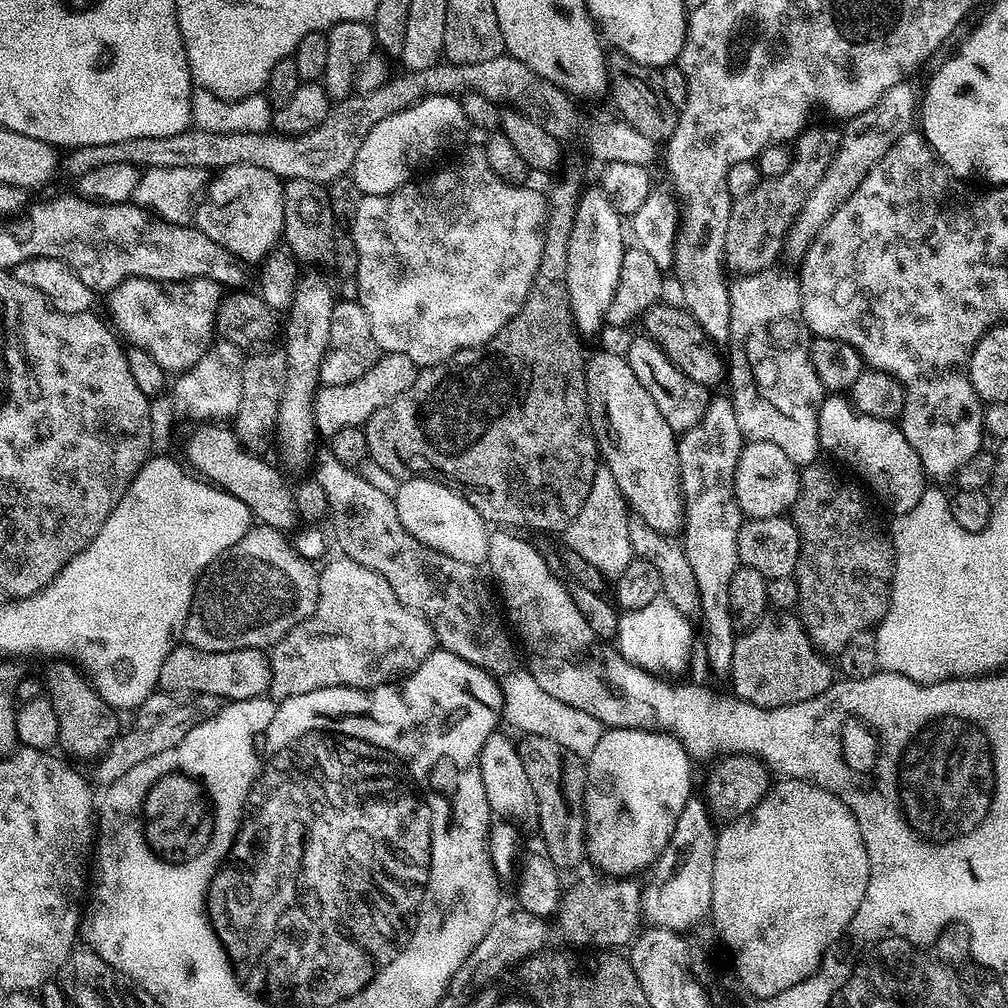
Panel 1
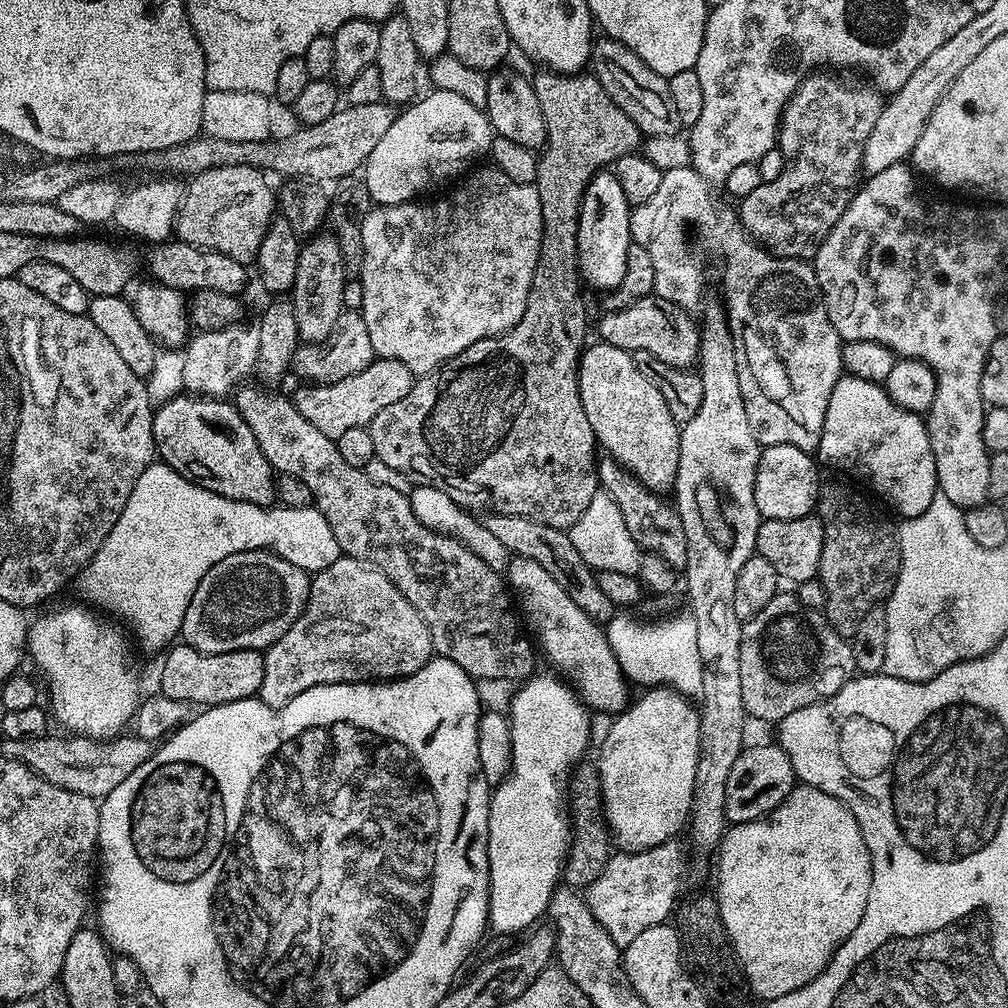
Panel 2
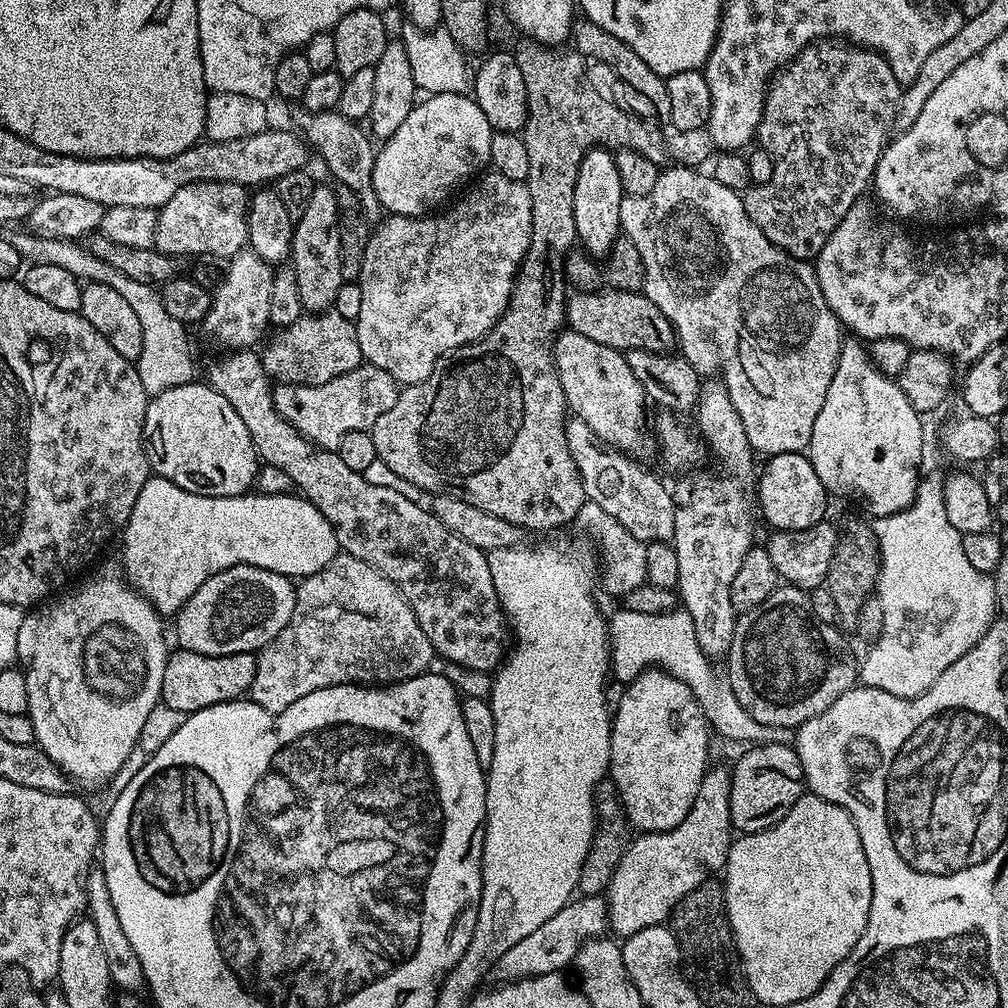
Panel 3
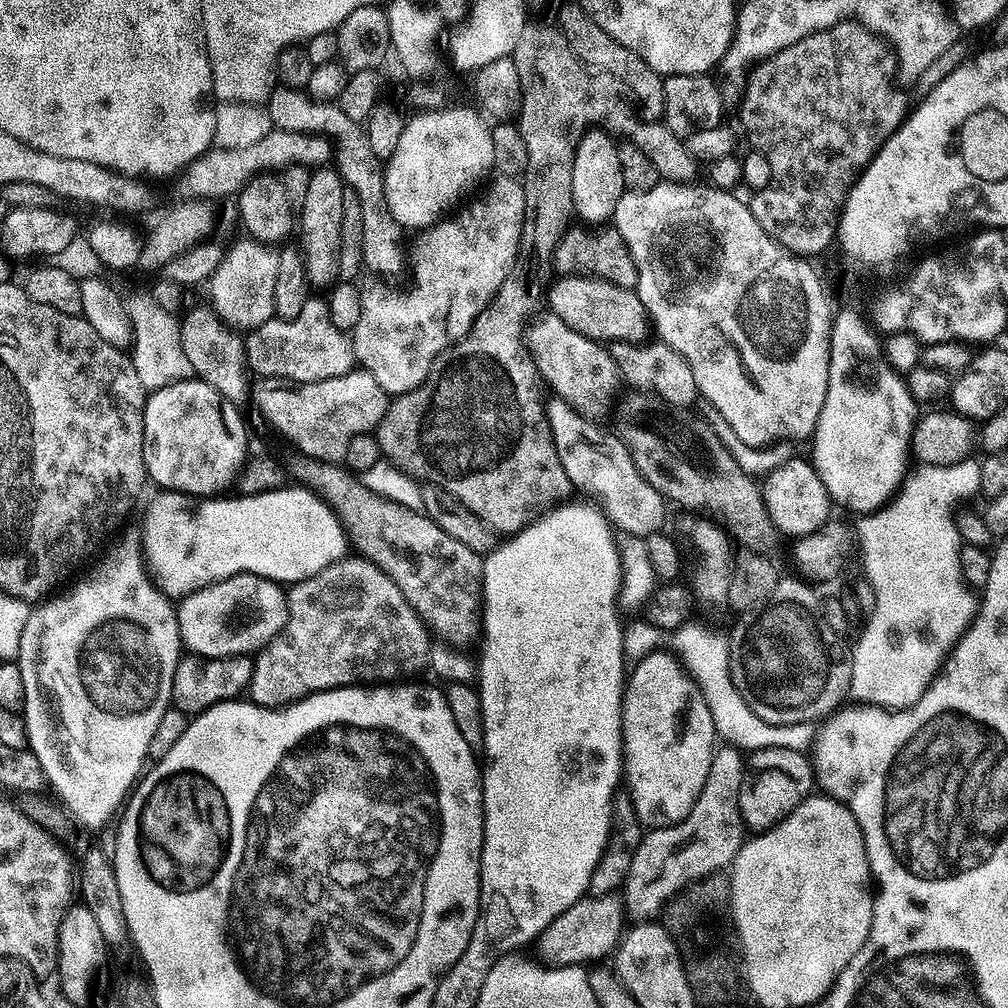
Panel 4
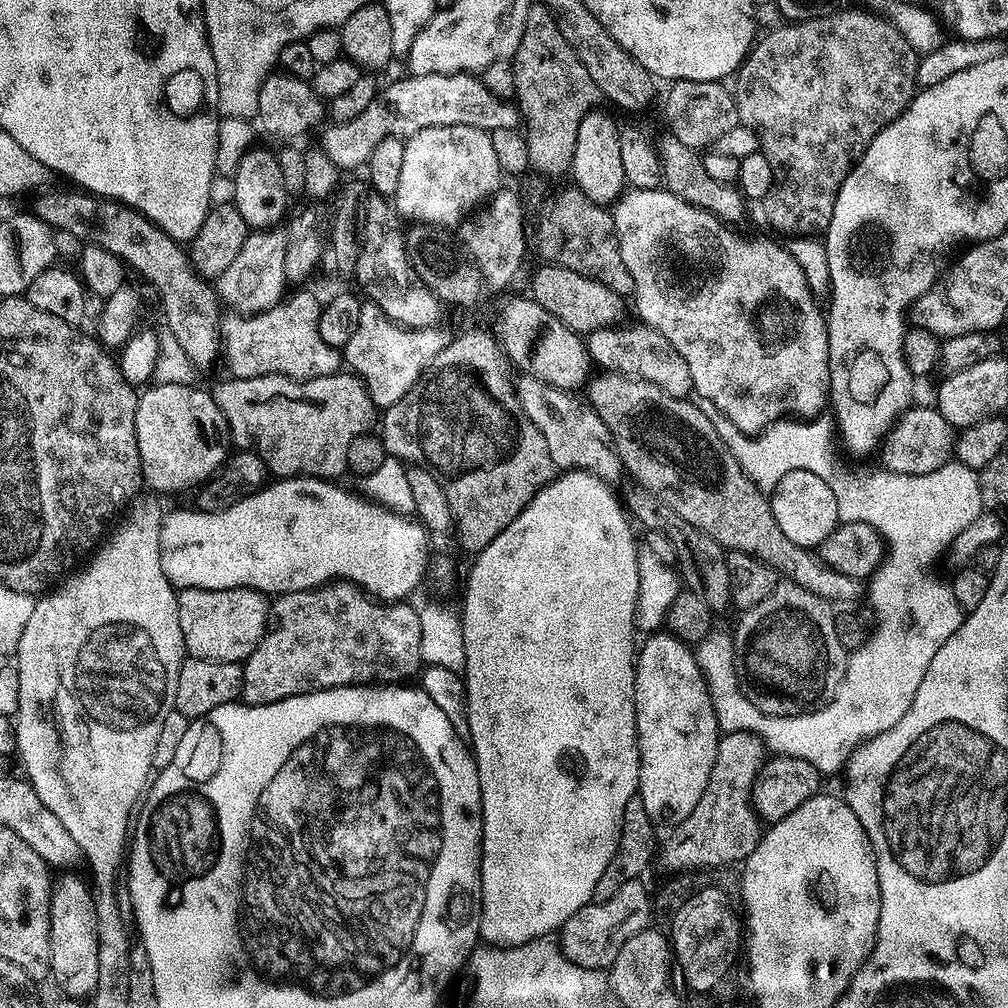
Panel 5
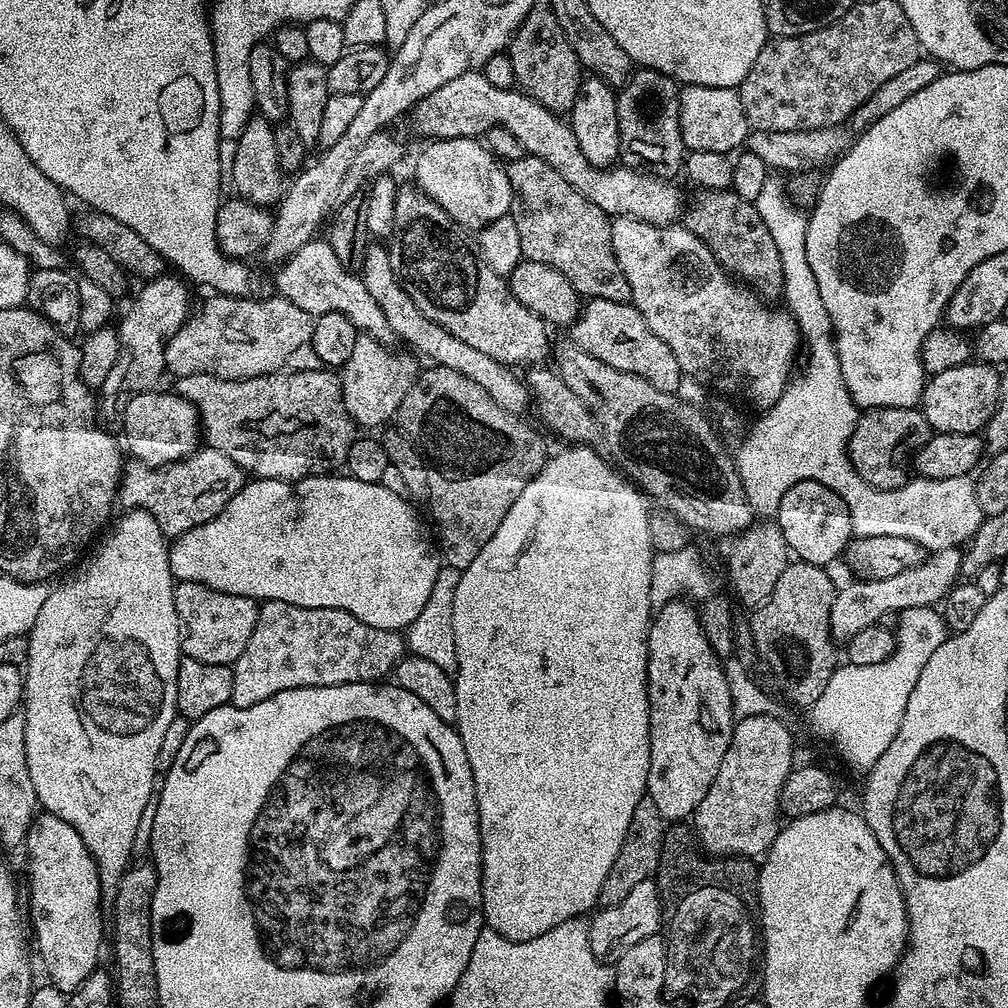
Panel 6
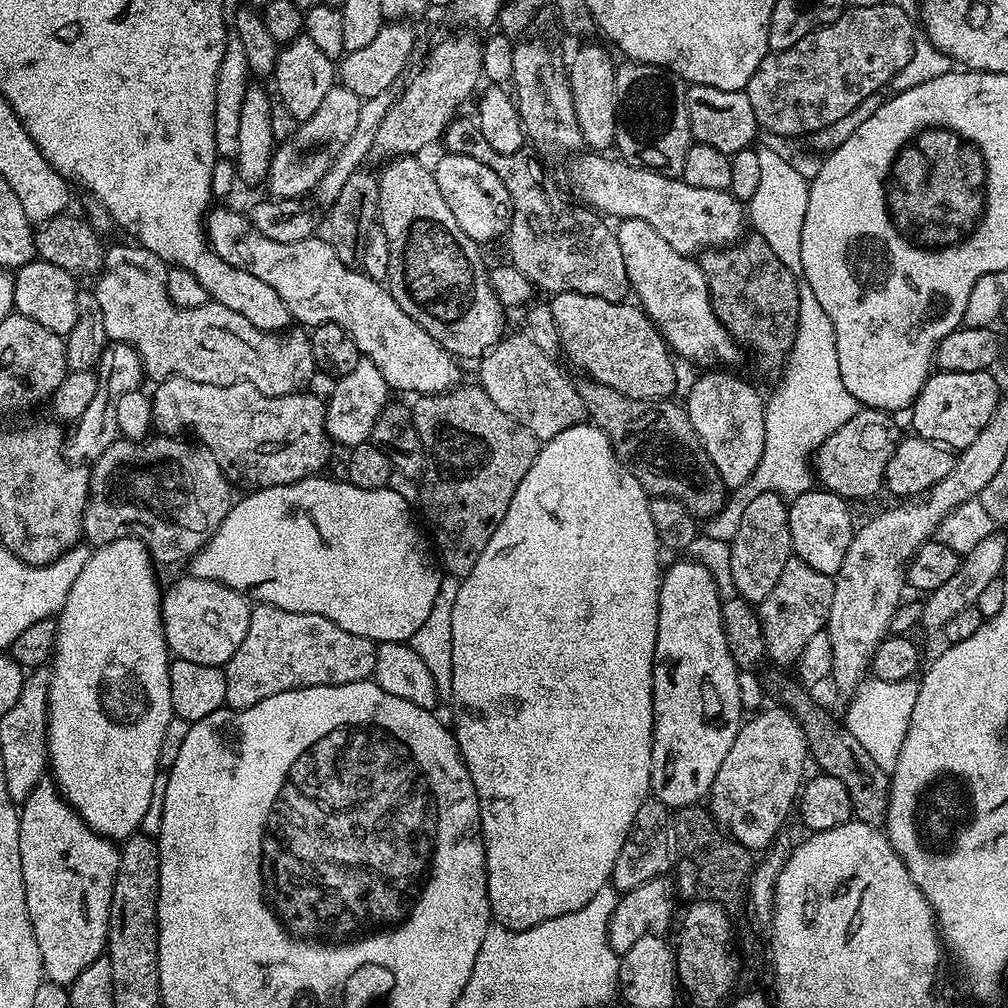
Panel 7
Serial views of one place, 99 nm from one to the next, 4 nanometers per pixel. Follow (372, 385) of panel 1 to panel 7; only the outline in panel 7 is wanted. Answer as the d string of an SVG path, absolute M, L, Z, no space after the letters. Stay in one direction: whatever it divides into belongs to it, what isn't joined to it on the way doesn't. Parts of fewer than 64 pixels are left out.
M172 376L169 380L161 380L155 385L156 393L151 393L150 403L152 406L152 424L160 428L189 428L194 435L197 436L199 443L203 447L208 448L214 454L214 458L218 462L218 466L222 470L222 474L226 474L226 478L233 486L244 487L244 490L255 490L258 488L273 488L274 486L282 486L283 484L293 484L299 480L305 480L307 476L314 476L325 471L324 467L328 464L328 455L334 449L333 441L326 430L326 404L323 399L320 400L316 396L311 396L311 391L301 390L299 392L291 392L285 396L267 396L253 386L253 384L207 384L206 382L194 382L187 380L181 376Z

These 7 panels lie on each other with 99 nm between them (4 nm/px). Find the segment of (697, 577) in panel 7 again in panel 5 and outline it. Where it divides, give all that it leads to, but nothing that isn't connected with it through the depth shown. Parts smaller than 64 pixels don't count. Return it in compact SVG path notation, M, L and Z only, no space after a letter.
M668 630L654 631L645 640L636 653L634 678L640 747L638 794L653 824L675 826L690 818L698 806L698 798L710 782L710 770L714 770L722 733L695 651Z

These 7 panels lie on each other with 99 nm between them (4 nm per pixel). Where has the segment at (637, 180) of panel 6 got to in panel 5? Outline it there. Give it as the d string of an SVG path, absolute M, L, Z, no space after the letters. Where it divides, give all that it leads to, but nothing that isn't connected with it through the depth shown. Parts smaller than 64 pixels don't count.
M451 72L450 74L426 74L425 76L409 75L408 80L398 80L394 84L388 84L377 91L374 102L358 114L358 118L350 118L350 122L329 123L329 128L324 132L322 147L324 153L341 170L347 168L363 169L368 163L370 154L374 154L374 146L378 142L393 138L395 140L409 140L414 134L418 134L427 128L434 126L474 126L483 128L485 132L494 131L495 128L517 128L522 124L522 115L519 107L512 100L503 100L490 90L486 90L483 79L479 75L470 72Z

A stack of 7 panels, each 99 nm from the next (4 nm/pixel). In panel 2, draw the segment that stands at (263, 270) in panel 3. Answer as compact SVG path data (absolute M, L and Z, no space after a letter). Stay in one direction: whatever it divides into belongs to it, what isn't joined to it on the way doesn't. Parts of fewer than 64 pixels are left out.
M232 322L222 328L197 331L197 336L193 335L187 341L182 382L189 393L200 398L227 397L243 381L240 379L255 369L260 329L255 323L240 323Z

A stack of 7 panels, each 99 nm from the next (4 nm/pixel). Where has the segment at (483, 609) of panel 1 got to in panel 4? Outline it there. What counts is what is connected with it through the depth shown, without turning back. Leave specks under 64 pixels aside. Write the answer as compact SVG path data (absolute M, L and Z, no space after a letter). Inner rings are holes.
M211 306L192 308L185 316L179 317L179 322L182 350L186 353L190 366L194 366L195 379L214 386L214 390L218 390L218 394L225 400L238 402L243 395L245 397L250 379L248 380L249 373L246 371L244 340L236 337L239 335L221 320ZM296 458L296 461L293 462L292 468L290 464L290 476L292 476L297 485L303 486L305 488L312 489L313 492L319 494L335 511L340 518L340 521L346 527L348 537L350 539L351 545L356 548L361 557L365 560L369 560L372 564L376 564L394 583L398 586L398 590L402 590L402 594L406 598L406 602L410 602L410 606L415 610L418 615L420 615L421 620L424 621L425 625L433 633L441 632L443 639L447 641L450 645L455 646L466 646L477 639L482 632L482 581L484 579L484 566L482 563L481 553L470 550L470 546L462 546L462 542L458 542L458 538L450 538L450 534L446 534L446 530L438 530L438 526L434 526L434 522L430 517L425 516L423 512L414 512L406 510L366 490L366 486L362 486L362 482L357 478L353 473L349 472L347 468L341 466L340 464L325 464L323 461L310 460L307 458Z

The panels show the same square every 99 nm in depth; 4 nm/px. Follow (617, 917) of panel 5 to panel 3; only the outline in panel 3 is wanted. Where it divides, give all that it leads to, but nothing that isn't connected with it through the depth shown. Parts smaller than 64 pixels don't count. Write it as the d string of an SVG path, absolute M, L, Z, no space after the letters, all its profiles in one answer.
M581 895L579 898L573 898L562 910L558 910L558 914L554 914L554 918L550 918L550 922L542 922L538 930L526 934L522 942L510 946L510 950L506 950L502 958L493 962L491 979L506 985L518 980L532 980L535 976L563 973L563 968L568 968L573 963L584 941L603 937L609 928L608 905L603 895Z

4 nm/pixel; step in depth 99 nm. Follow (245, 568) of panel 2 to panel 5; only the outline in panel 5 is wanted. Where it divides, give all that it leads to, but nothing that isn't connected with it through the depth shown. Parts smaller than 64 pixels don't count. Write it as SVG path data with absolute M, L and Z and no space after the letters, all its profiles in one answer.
M201 588L179 589L176 597L178 602L178 626L182 626L185 653L193 660L217 660L218 662L234 662L240 664L248 659L248 655L259 646L261 638L270 624L270 604L265 593L255 592L253 588L231 588L230 590L202 590Z

